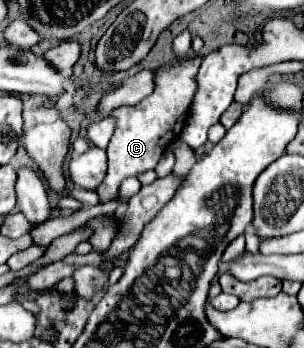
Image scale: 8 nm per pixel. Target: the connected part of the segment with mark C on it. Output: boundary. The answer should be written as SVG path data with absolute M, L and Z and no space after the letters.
M194 57L194 59L178 61L174 65L164 65L162 69L158 69L156 89L150 97L142 99L140 103L136 103L132 107L118 107L116 111L112 111L112 115L118 121L116 121L116 131L106 149L108 175L102 181L102 185L96 189L100 203L114 201L118 197L118 187L120 187L122 179L140 175L148 169L156 169L166 147L178 139L178 135L184 127L184 121L188 117L190 103L198 89L196 75L198 75L200 61L202 61L200 57Z

